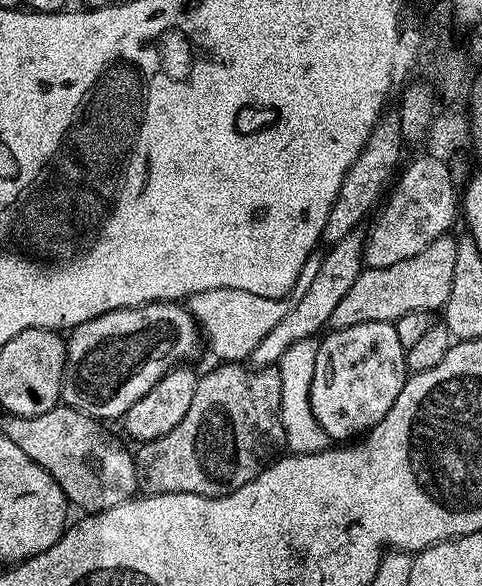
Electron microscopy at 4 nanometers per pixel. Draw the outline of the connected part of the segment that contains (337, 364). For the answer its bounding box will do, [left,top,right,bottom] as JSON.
[310,322,409,442]

